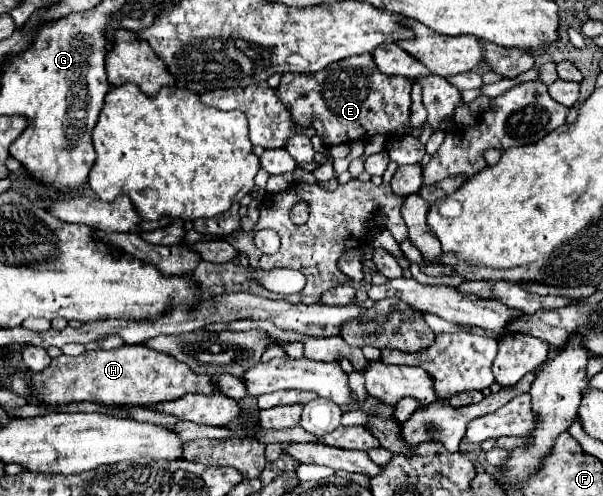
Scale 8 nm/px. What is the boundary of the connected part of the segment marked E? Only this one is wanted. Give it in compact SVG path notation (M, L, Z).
M363 54L363 56L349 56L345 60L337 60L335 64L329 64L327 68L315 74L283 74L277 92L299 126L303 128L313 126L317 130L317 136L323 140L323 144L335 146L335 144L365 140L365 136L375 136L375 134L387 134L387 136L405 134L405 122L411 114L409 110L411 86L413 82L403 76L385 76L375 66L371 54Z

